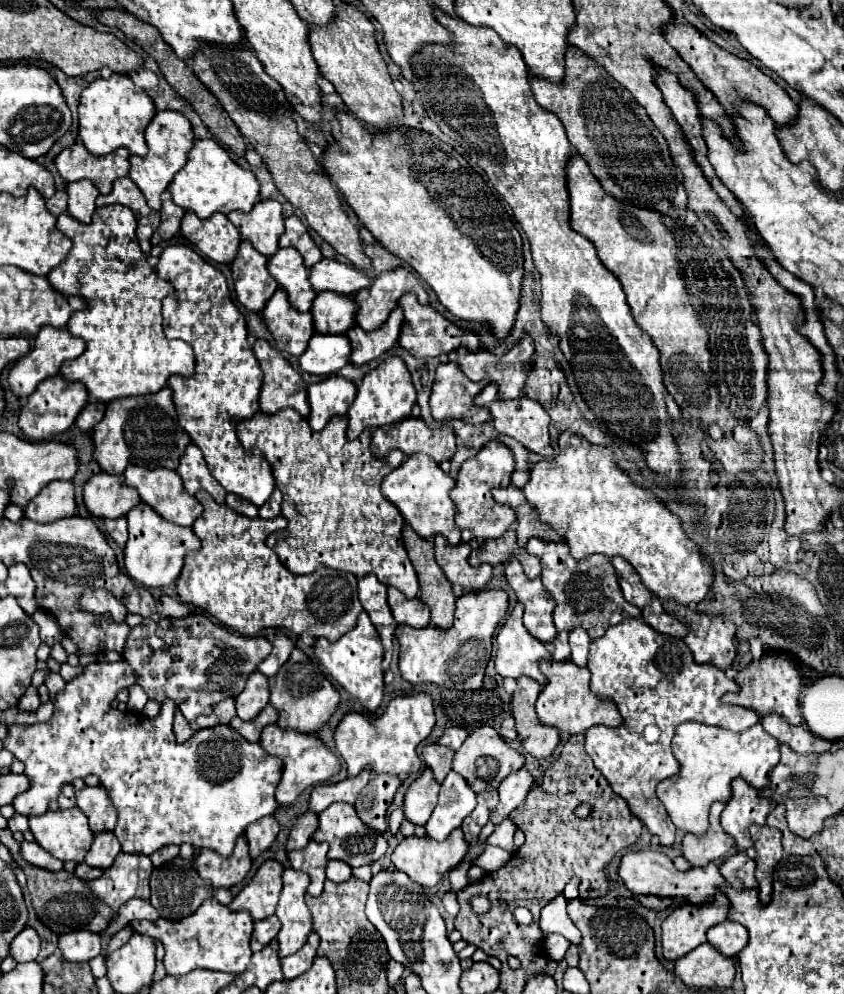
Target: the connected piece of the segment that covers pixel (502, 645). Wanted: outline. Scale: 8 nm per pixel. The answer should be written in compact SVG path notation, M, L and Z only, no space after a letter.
M516 603L514 611L508 615L496 637L496 671L502 677L518 679L522 675L536 679L542 687L546 683L544 675L538 671L540 659L550 659L548 649L542 641L532 637L522 625L522 605Z

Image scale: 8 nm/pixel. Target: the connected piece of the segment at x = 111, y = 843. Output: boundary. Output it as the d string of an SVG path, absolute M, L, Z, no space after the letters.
M106 831L106 833L100 833L94 837L84 863L88 863L90 867L108 869L108 867L112 867L118 853L120 853L120 843L118 843L116 835L112 831Z

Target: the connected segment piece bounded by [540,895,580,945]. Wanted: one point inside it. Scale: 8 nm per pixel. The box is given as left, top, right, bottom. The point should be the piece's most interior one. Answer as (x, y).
(554, 919)

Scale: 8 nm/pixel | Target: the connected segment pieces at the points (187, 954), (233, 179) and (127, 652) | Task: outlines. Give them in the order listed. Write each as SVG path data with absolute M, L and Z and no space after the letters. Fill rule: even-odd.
M214 897L204 899L198 911L188 915L188 919L178 919L178 921L136 919L130 925L134 931L148 937L156 937L164 943L166 975L186 975L194 969L212 969L212 971L240 975L248 967L252 957L252 951L250 951L252 919L248 911L232 913L228 907L220 905Z
M214 139L194 141L192 151L188 153L186 167L176 173L176 177L168 185L168 191L178 207L194 211L200 219L208 219L212 213L228 215L234 209L248 213L258 201L258 181L254 173L236 165L230 159L228 151Z
M192 613L182 619L142 619L140 625L132 627L126 645L124 645L124 661L134 669L136 683L146 691L148 699L164 703L166 699L172 699L176 707L182 711L182 715L188 721L194 721L198 715L210 715L212 707L220 699L236 697L248 679L248 675L260 665L262 659L268 657L270 641L266 637L244 637L236 635L222 625L214 623L206 613Z

